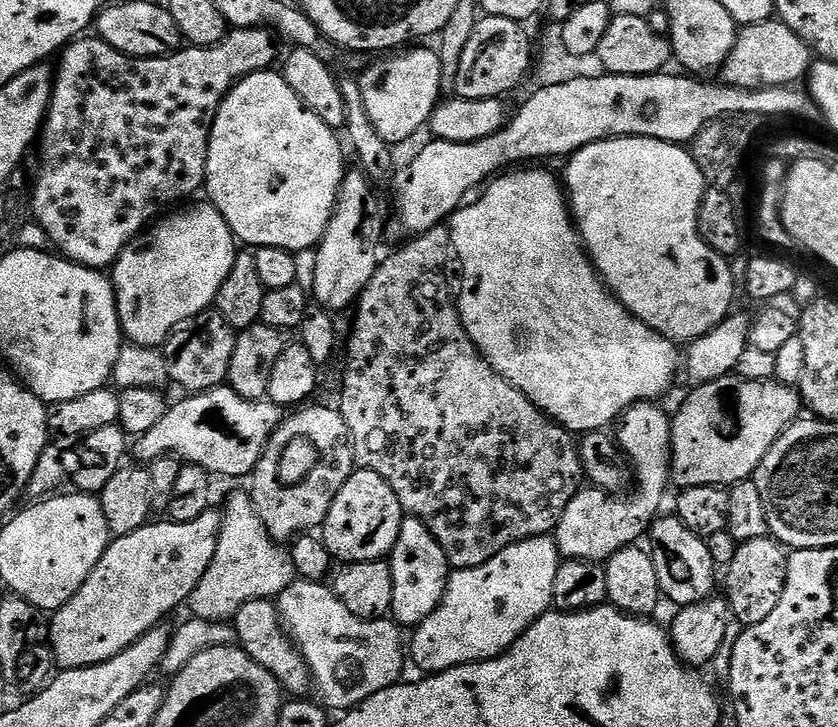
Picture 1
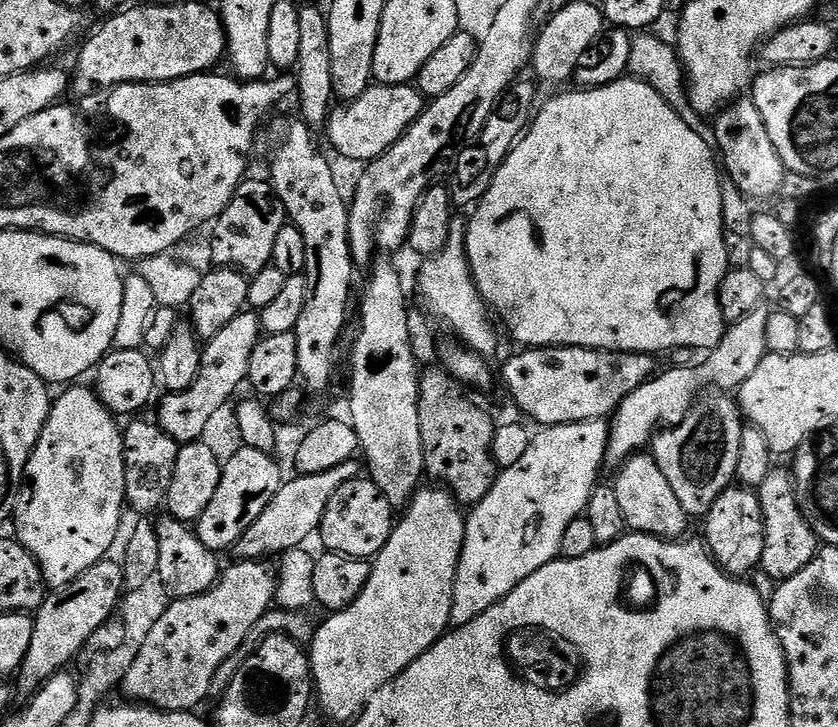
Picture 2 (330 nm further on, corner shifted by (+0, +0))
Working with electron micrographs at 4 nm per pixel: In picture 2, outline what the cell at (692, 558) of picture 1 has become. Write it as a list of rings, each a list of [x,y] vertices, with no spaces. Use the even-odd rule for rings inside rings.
[[[650,454],[632,456],[625,464],[619,465],[614,481],[618,494],[618,506],[622,510],[625,529],[633,532],[644,532],[648,536],[657,536],[663,540],[679,541],[690,524],[686,510],[682,510],[682,502],[670,487],[666,474],[662,474],[658,462]]]

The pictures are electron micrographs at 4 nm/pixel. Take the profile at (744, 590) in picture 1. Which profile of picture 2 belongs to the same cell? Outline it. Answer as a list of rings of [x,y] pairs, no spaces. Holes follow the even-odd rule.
[[[773,467],[772,473],[759,486],[762,514],[764,515],[764,549],[760,559],[762,572],[772,582],[789,580],[798,570],[806,567],[815,558],[818,551],[816,531],[806,522],[796,497],[796,481],[787,467]]]

